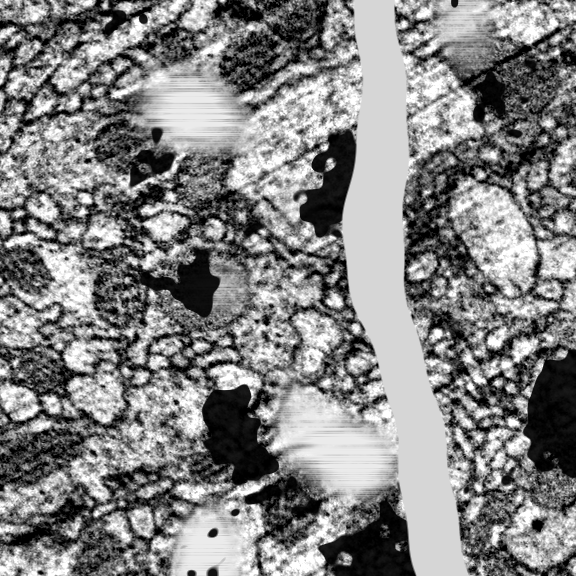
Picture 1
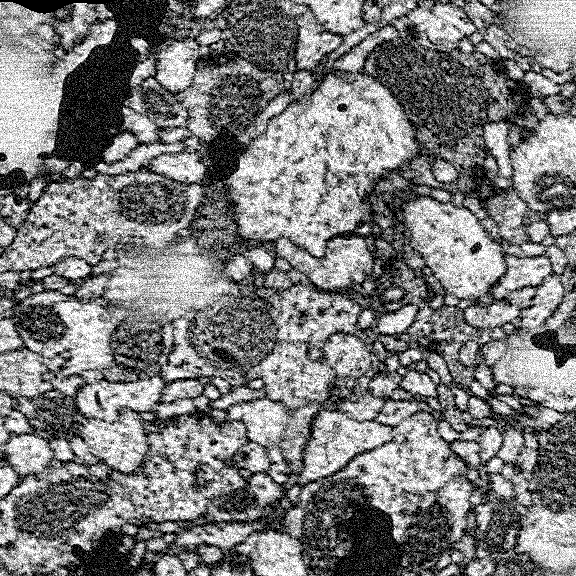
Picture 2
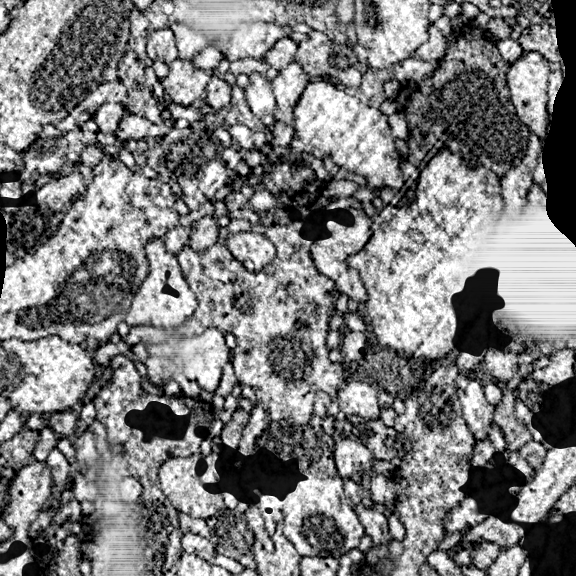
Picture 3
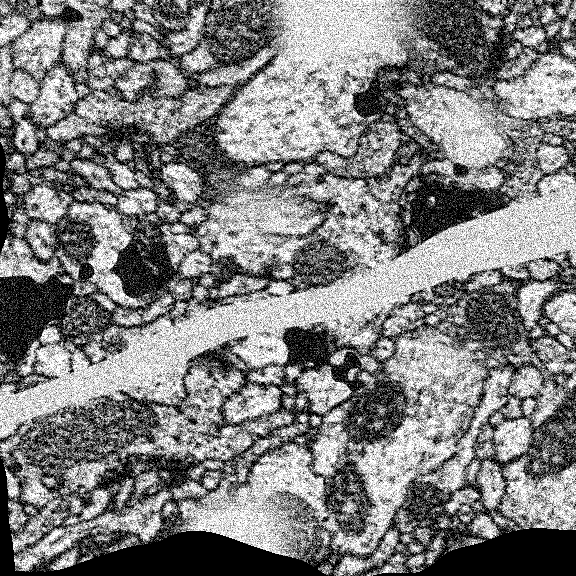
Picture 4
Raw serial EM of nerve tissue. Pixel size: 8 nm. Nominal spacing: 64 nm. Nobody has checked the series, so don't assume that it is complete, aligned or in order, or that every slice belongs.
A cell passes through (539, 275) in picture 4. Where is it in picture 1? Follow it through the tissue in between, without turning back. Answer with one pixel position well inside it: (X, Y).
(522, 347)

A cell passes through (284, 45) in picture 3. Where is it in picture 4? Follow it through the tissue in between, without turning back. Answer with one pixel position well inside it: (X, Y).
(554, 157)

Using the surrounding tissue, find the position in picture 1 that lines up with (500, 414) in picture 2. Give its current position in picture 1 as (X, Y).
(517, 408)

